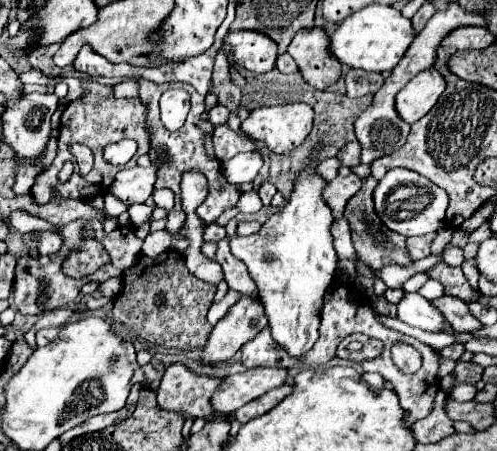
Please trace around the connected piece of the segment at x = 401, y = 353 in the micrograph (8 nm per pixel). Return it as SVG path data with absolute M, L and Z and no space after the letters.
M397 343L393 345L393 361L403 373L413 373L419 369L419 353L411 349L407 343Z

